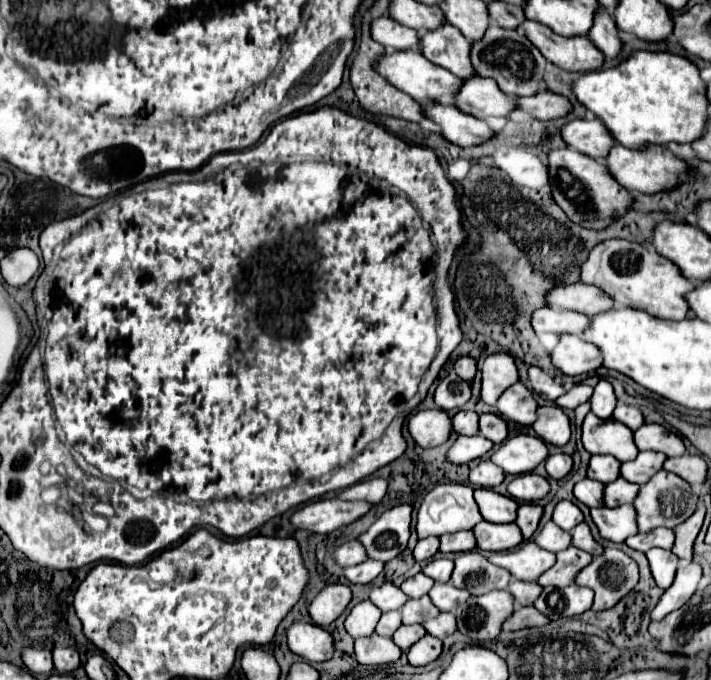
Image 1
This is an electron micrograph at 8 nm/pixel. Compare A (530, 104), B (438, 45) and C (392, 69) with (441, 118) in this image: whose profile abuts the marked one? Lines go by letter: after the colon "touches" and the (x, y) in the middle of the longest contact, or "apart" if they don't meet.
A: apart
B: apart
C: touches (438, 102)

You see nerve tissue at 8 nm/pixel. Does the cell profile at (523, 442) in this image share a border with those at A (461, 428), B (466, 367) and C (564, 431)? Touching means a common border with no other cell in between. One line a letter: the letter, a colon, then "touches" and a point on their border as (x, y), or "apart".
A: apart
B: apart
C: touches (539, 437)

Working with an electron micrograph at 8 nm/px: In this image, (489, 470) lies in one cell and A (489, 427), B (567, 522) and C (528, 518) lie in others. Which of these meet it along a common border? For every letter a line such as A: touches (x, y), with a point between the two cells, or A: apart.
A: apart
B: apart
C: apart

